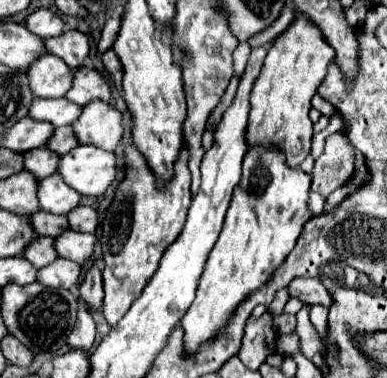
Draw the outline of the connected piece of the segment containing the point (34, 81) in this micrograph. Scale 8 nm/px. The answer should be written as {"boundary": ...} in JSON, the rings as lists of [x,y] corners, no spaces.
{"boundary":[[[51,53],[41,55],[27,69],[29,87],[35,97],[63,97],[71,87],[69,67]]]}

